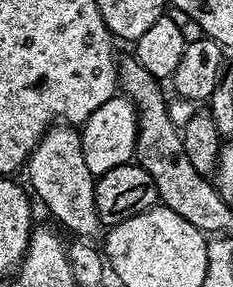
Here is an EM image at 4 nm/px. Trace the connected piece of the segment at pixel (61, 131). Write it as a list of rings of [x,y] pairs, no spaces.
[[[52,126],[39,139],[39,144],[27,158],[25,173],[30,191],[51,211],[55,220],[60,220],[69,231],[79,238],[95,238],[101,231],[97,202],[95,201],[96,176],[85,162],[81,150],[79,132],[71,126]]]

